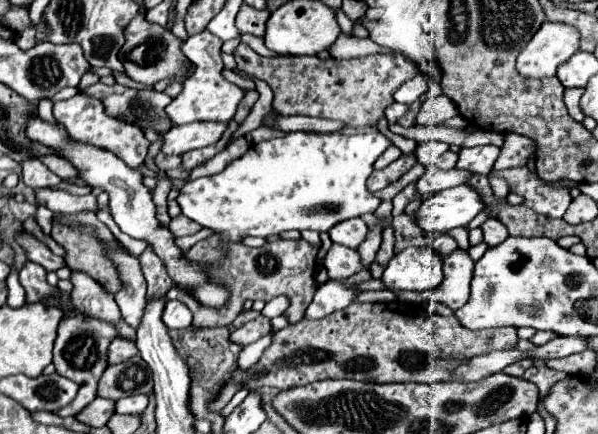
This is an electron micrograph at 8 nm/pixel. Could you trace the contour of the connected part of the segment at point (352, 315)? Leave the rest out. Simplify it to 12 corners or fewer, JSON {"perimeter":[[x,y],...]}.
{"perimeter":[[349,304],[275,332],[207,406],[327,378],[443,382],[517,344],[415,304]]}

